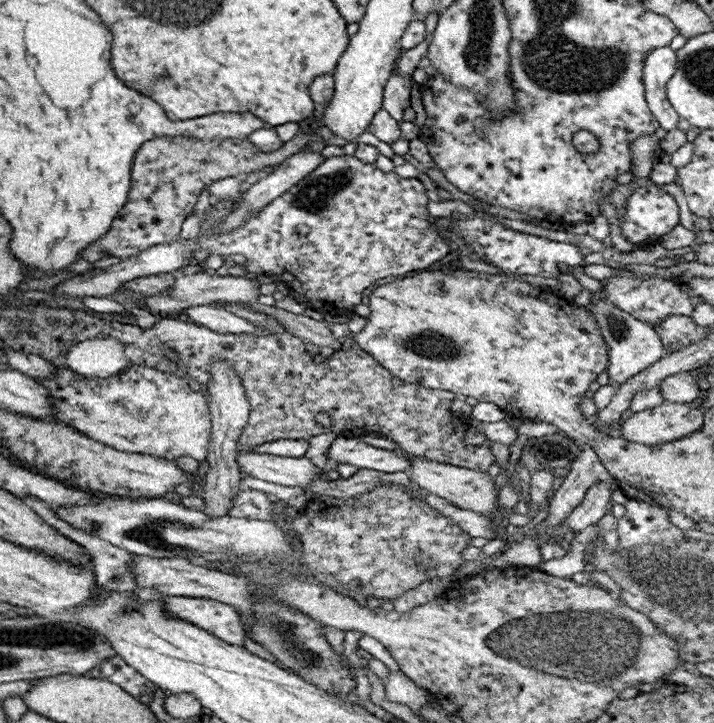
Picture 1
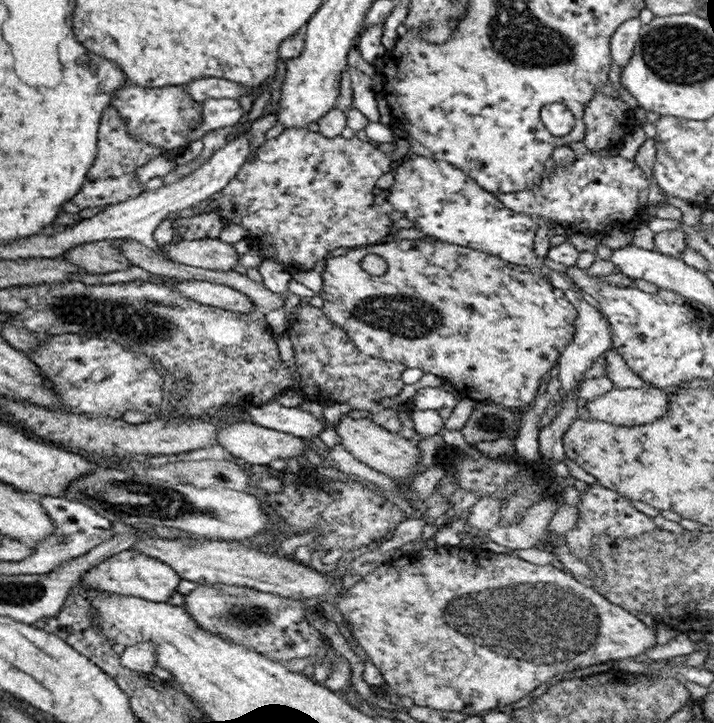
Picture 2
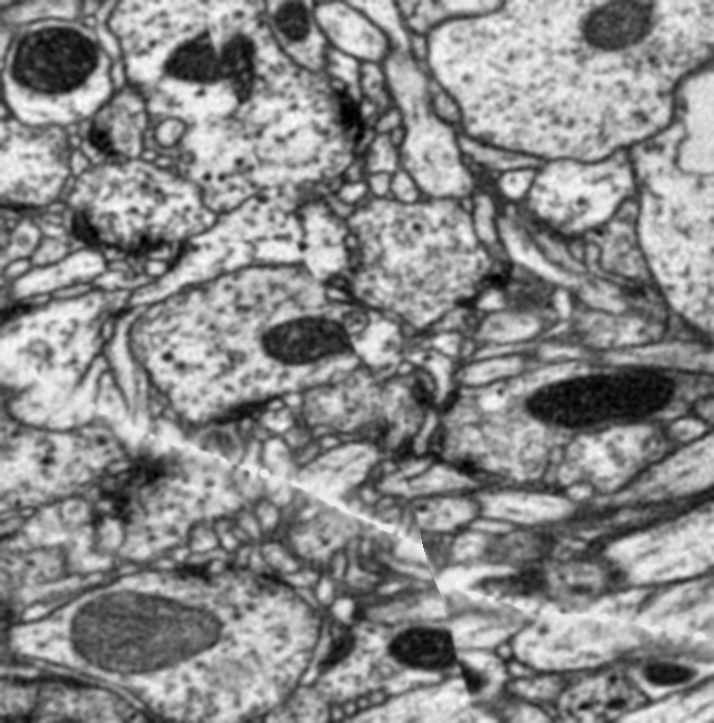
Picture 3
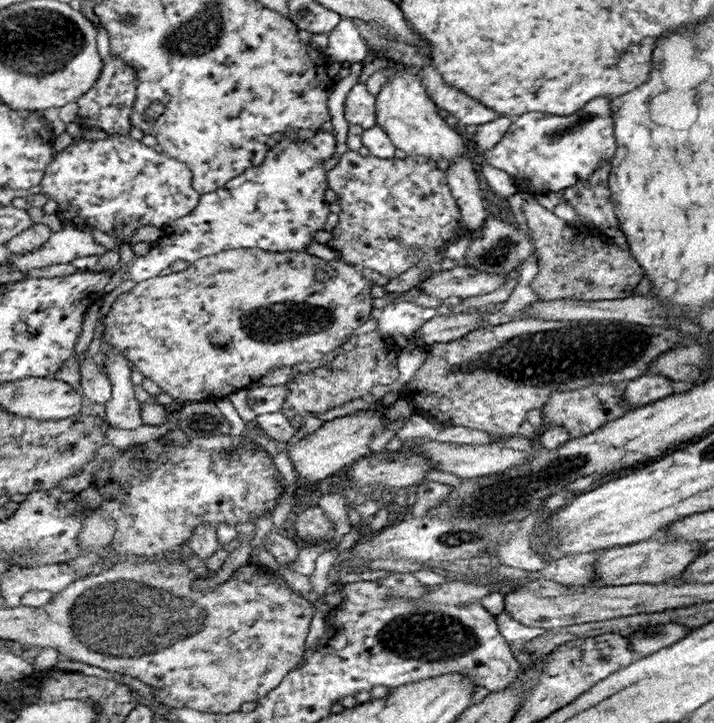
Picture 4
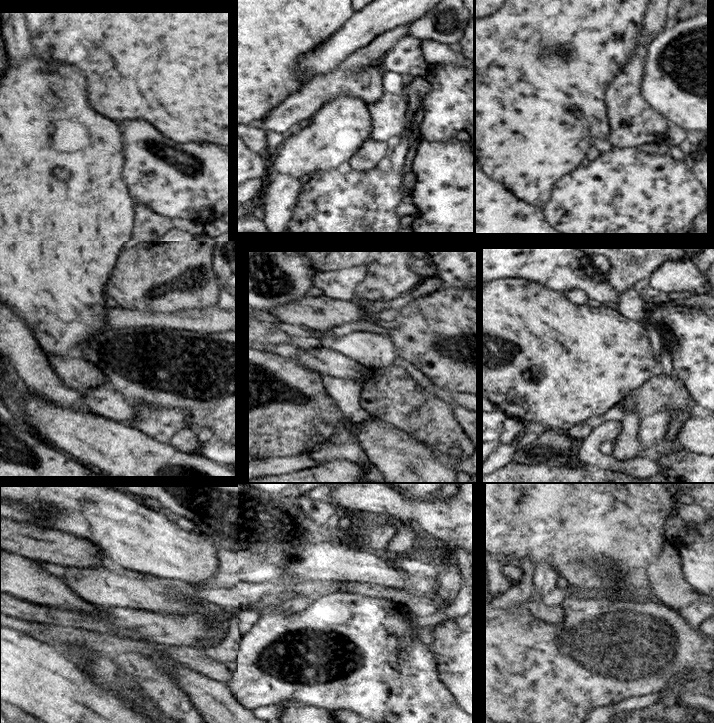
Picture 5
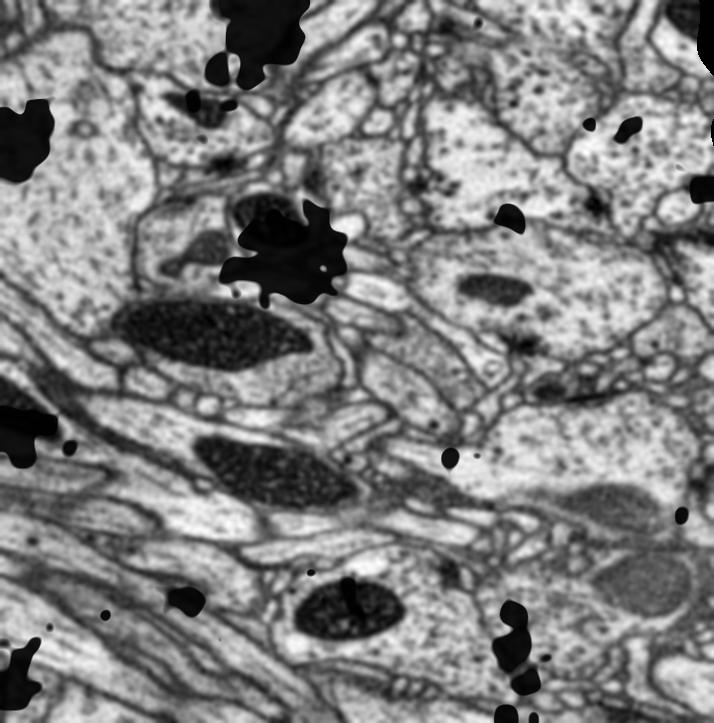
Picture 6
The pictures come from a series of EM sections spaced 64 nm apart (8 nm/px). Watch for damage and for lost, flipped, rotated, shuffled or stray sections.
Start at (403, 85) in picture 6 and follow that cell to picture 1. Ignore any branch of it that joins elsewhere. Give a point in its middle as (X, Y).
(396, 93)

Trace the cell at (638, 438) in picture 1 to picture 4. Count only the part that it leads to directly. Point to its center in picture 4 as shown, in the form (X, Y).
(44, 399)

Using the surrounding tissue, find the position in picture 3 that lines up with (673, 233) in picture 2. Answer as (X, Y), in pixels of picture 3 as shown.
(46, 238)

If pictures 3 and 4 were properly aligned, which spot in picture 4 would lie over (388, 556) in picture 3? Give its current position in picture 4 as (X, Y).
(385, 545)

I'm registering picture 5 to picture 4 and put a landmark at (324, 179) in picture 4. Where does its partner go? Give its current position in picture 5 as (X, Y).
(422, 191)

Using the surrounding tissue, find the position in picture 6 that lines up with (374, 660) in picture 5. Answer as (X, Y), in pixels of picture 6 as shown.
(411, 611)

